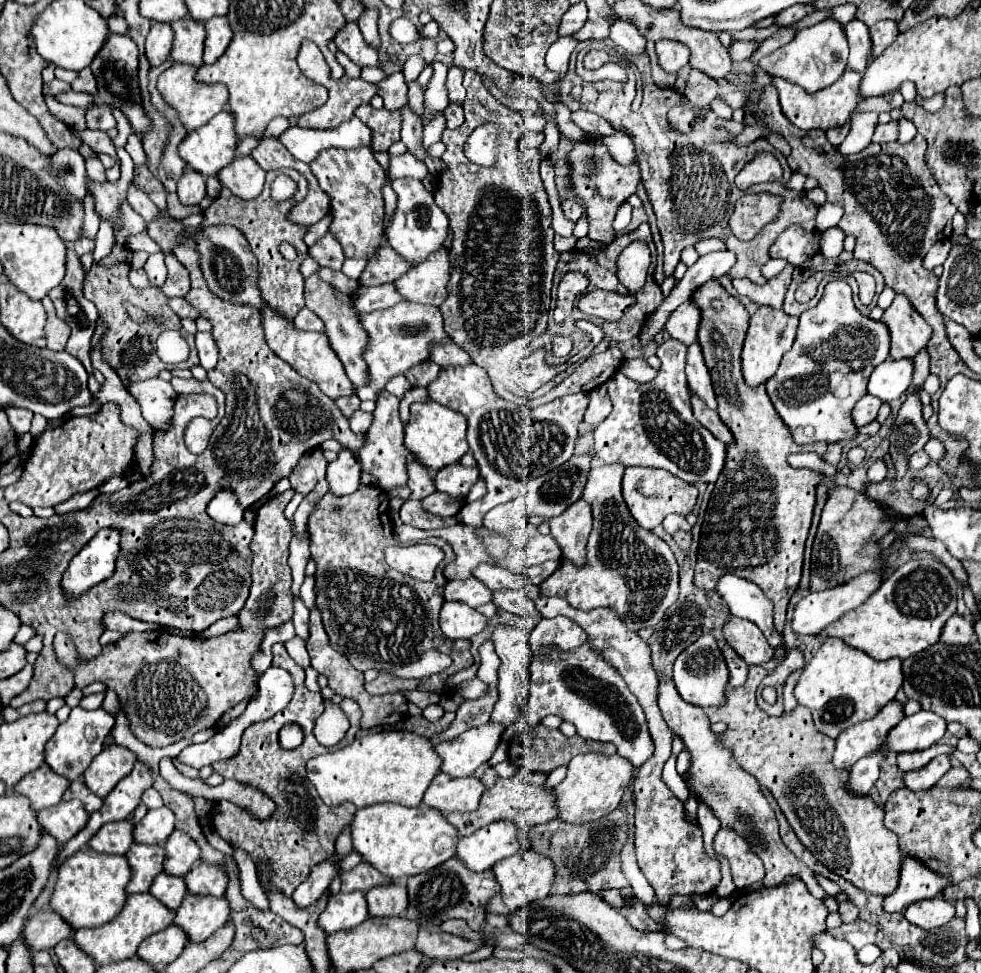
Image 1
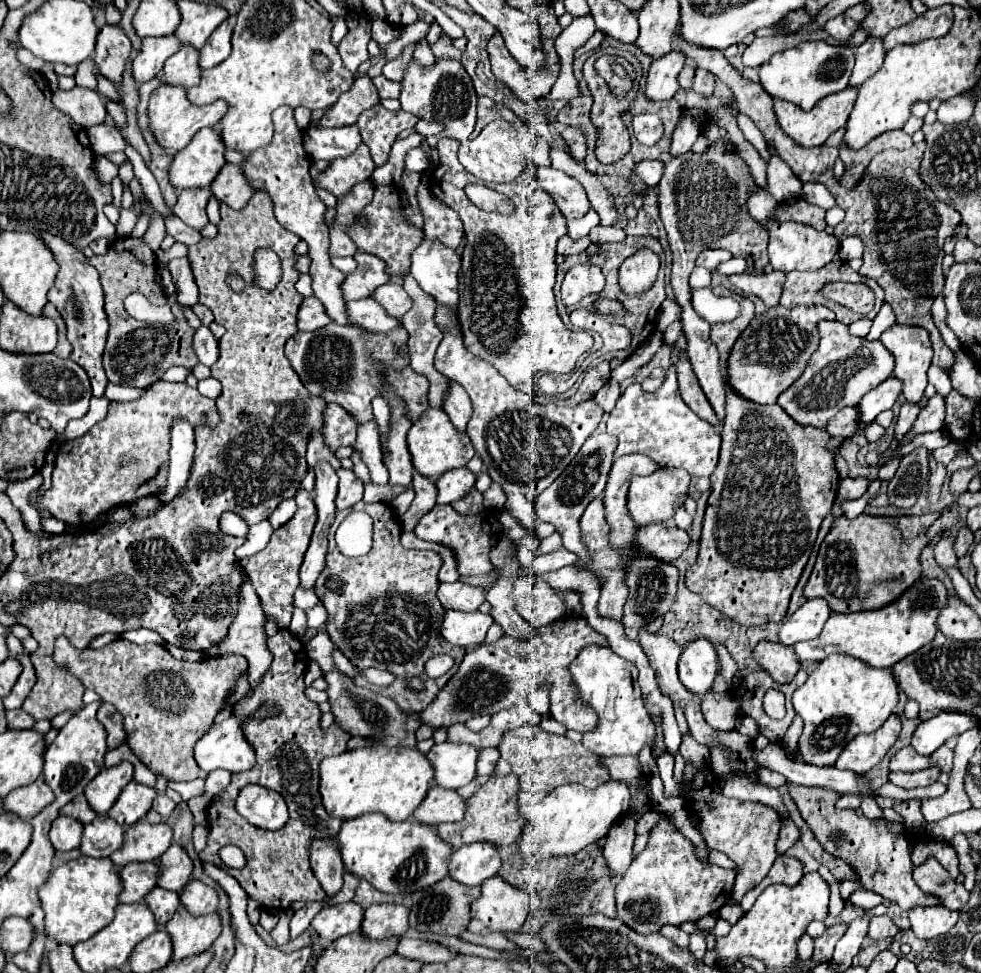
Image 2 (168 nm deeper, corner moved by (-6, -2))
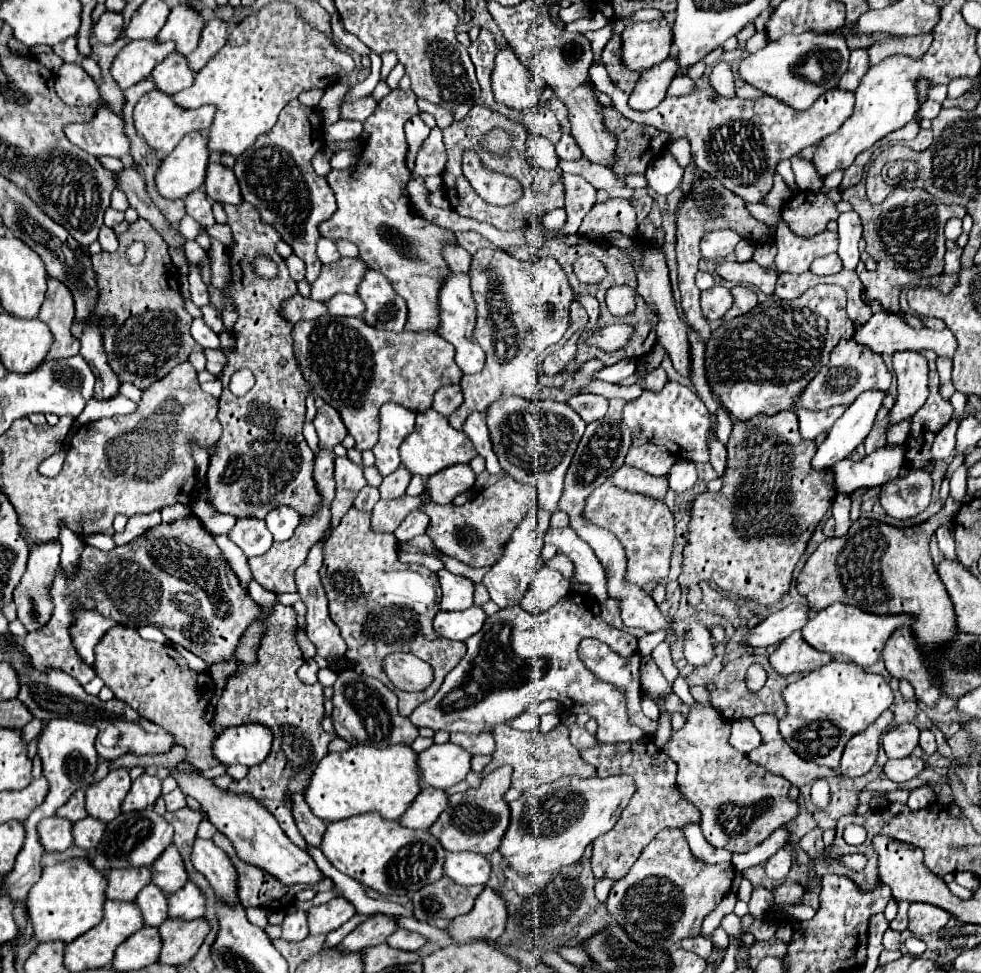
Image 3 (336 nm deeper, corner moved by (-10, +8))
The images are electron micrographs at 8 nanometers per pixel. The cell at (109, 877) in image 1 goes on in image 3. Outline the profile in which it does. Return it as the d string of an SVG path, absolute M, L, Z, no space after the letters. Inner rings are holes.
M89 855L73 857L69 861L45 867L41 879L29 891L29 917L35 927L35 937L41 943L55 939L63 939L69 943L87 933L103 919L103 903L107 899L105 891L105 871L99 871Z

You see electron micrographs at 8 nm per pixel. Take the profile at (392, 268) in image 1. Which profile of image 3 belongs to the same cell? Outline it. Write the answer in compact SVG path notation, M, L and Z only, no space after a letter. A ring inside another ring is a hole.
M341 257L337 263L323 265L319 279L311 285L311 299L327 301L337 293L357 293L369 265L361 257Z

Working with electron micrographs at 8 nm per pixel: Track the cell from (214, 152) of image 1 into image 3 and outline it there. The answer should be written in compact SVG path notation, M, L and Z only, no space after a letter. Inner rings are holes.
M193 131L163 159L155 181L167 199L183 199L191 191L201 189L209 165L209 141L201 131Z

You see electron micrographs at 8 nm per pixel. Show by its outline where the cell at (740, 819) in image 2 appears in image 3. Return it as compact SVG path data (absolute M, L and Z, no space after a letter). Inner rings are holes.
M697 703L683 729L671 733L663 751L677 763L677 785L701 813L705 839L721 849L747 853L797 815L797 803L789 801L789 781L751 763L727 743L727 719L711 707Z

